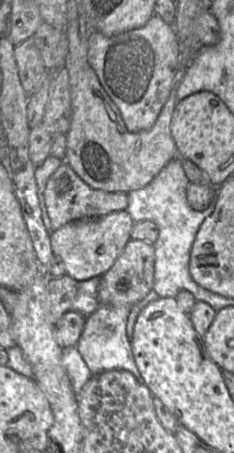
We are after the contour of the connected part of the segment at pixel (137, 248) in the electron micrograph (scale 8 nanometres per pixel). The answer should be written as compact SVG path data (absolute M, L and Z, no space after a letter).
M130 239L112 267L101 277L98 288L100 304L111 306L132 306L152 290L154 283L154 244Z

